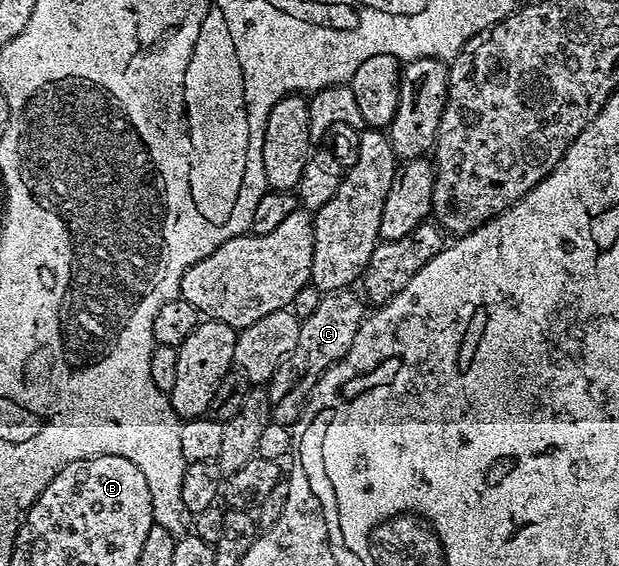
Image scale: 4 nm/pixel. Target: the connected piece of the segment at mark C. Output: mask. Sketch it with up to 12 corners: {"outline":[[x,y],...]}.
{"outline":[[353,290],[322,295],[267,385],[293,426],[367,315]]}

